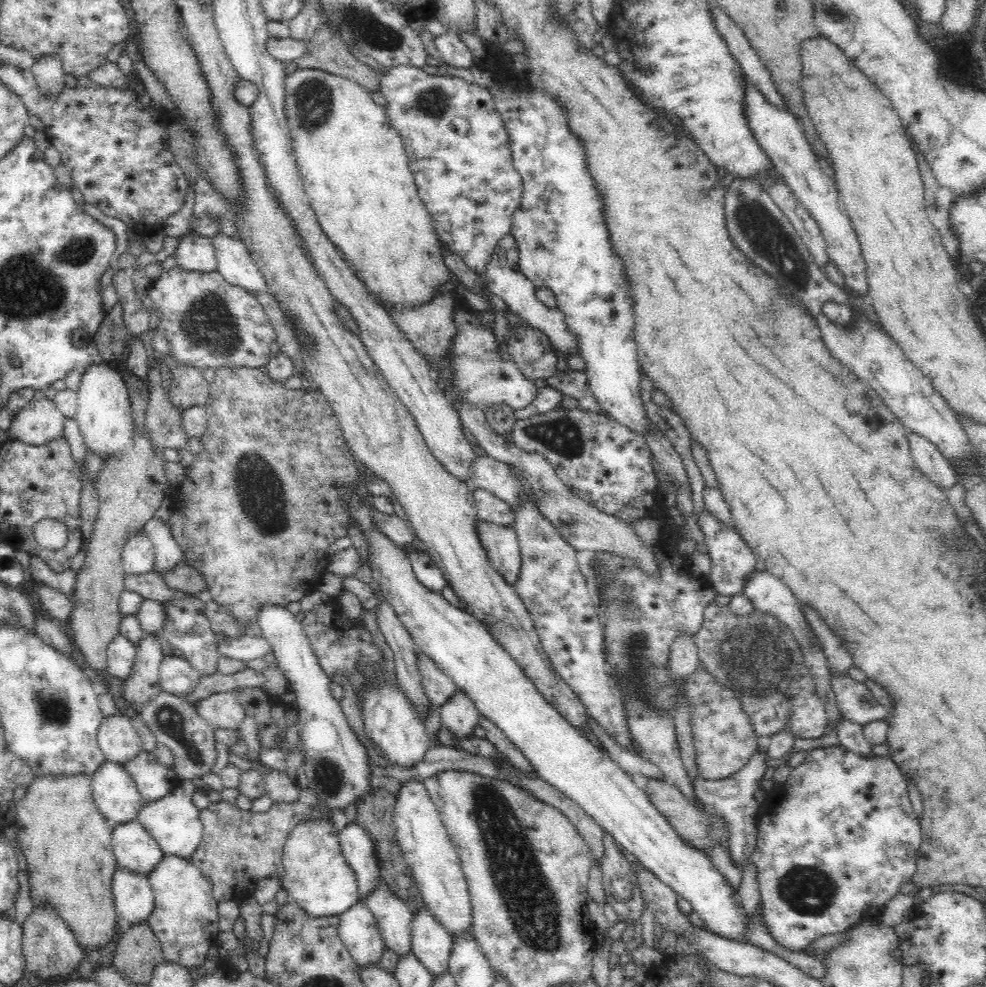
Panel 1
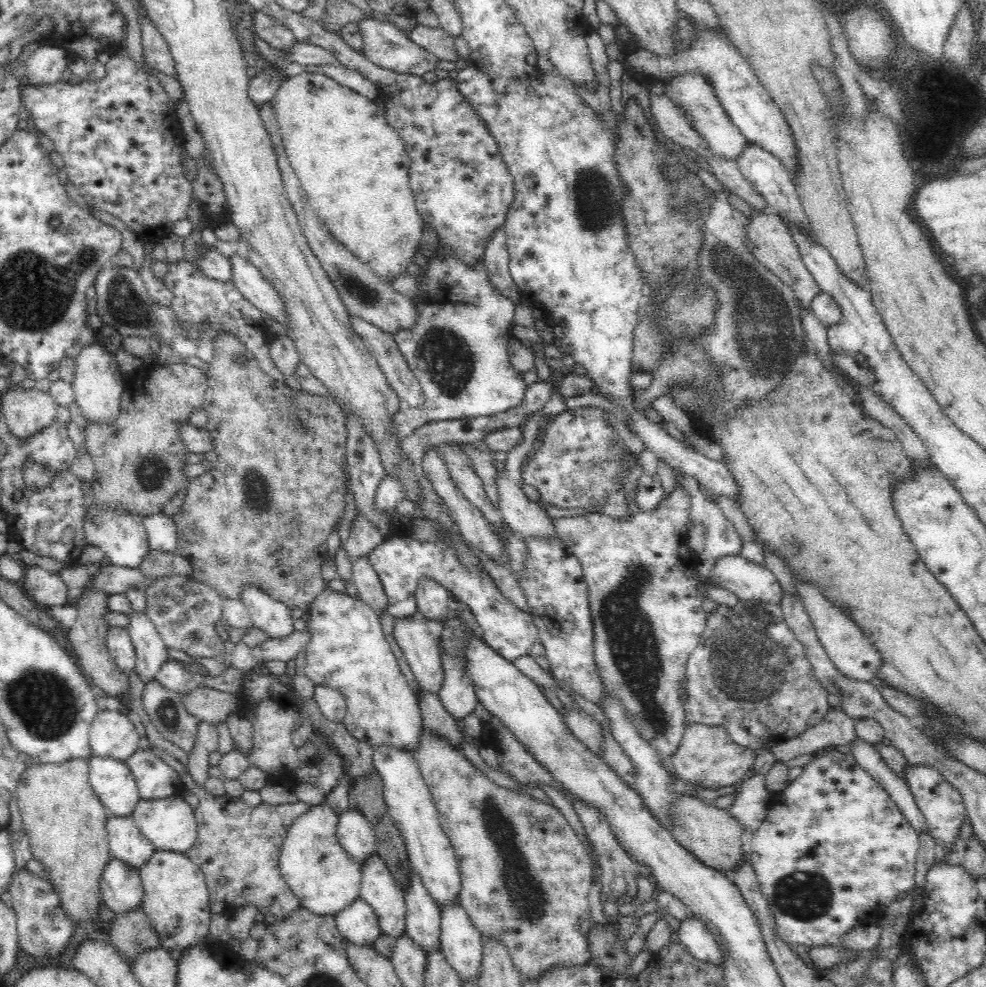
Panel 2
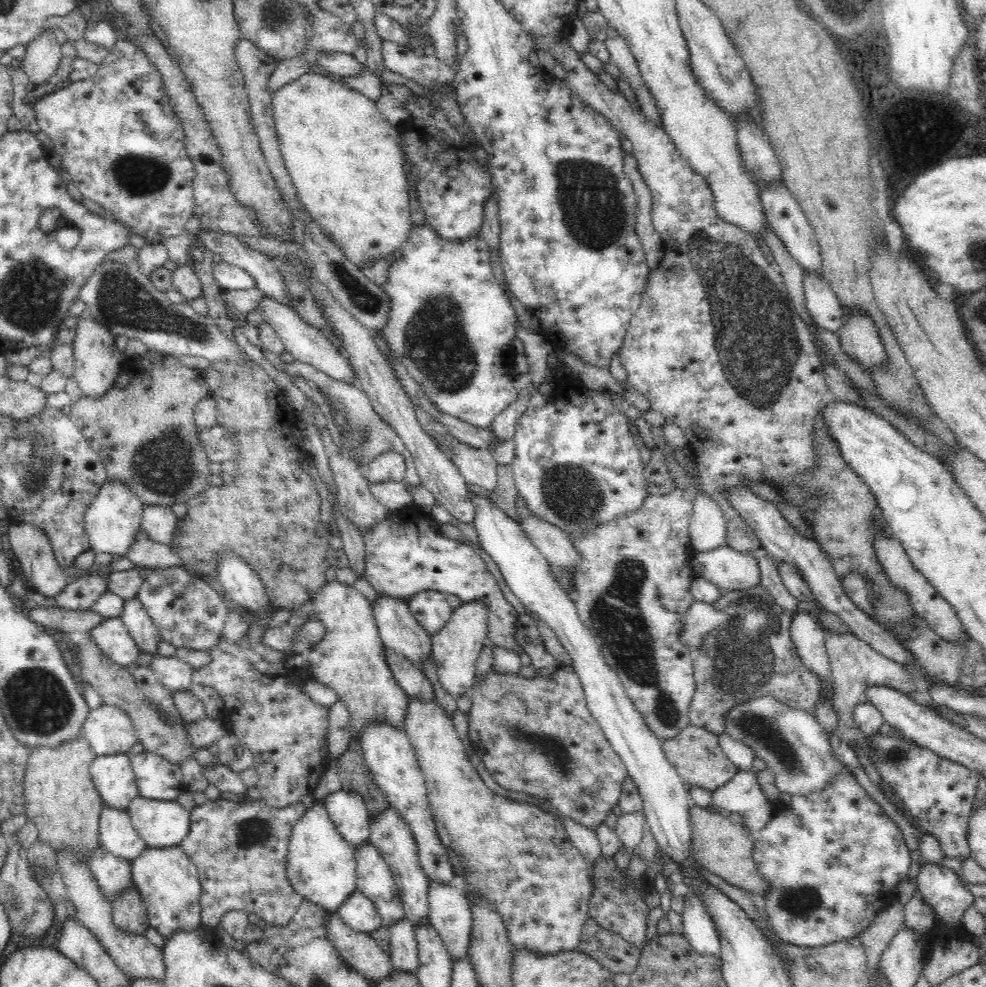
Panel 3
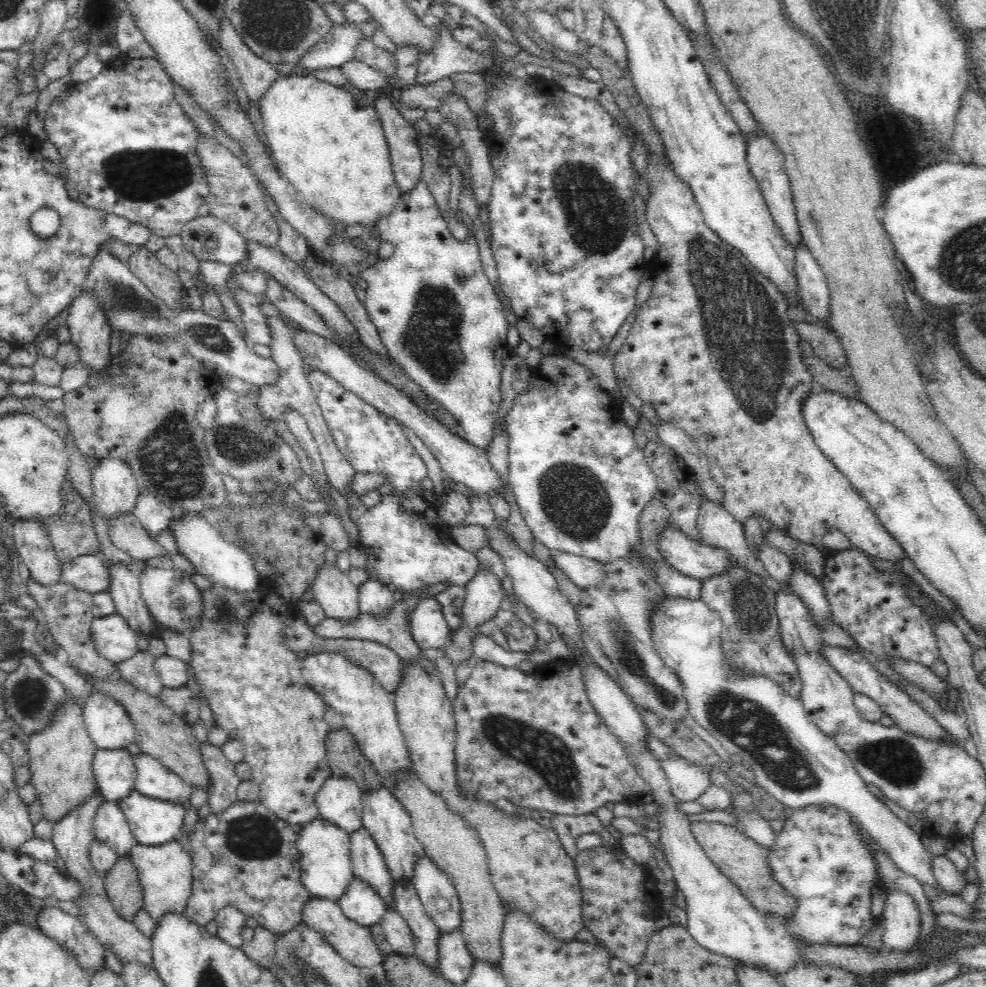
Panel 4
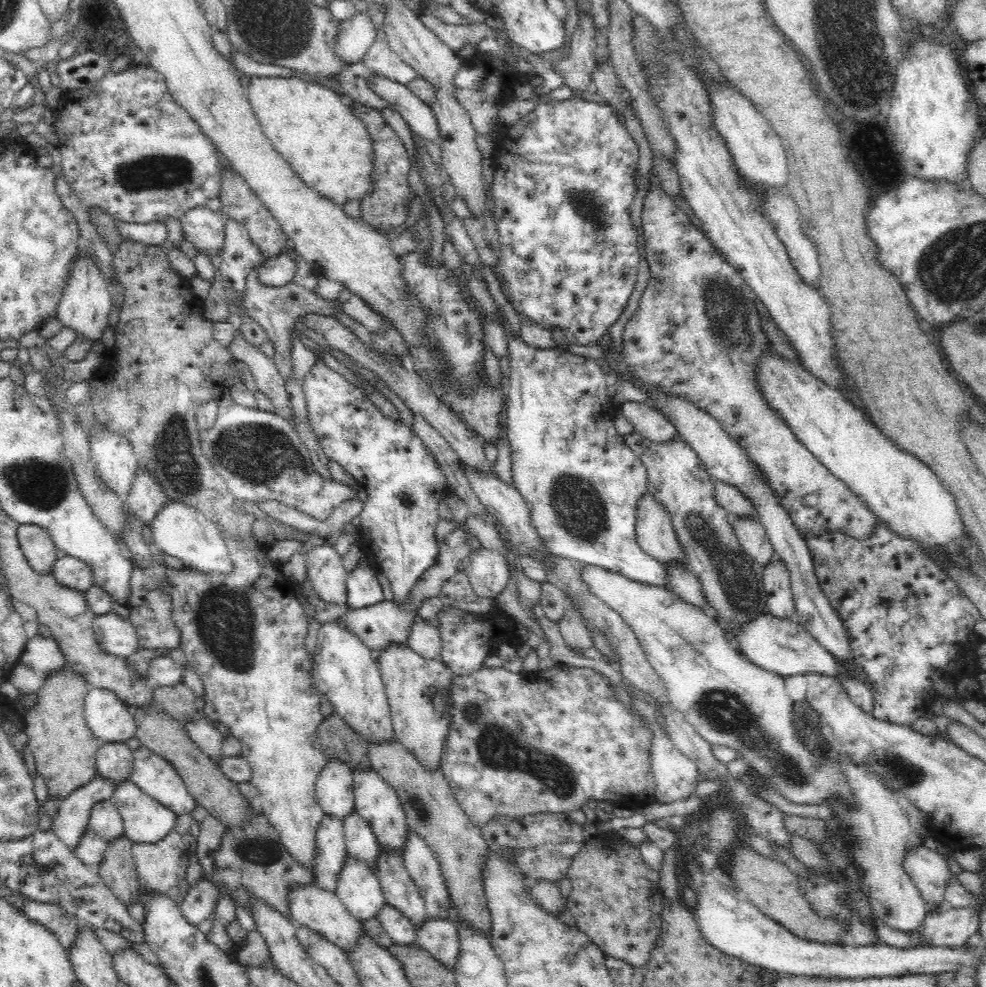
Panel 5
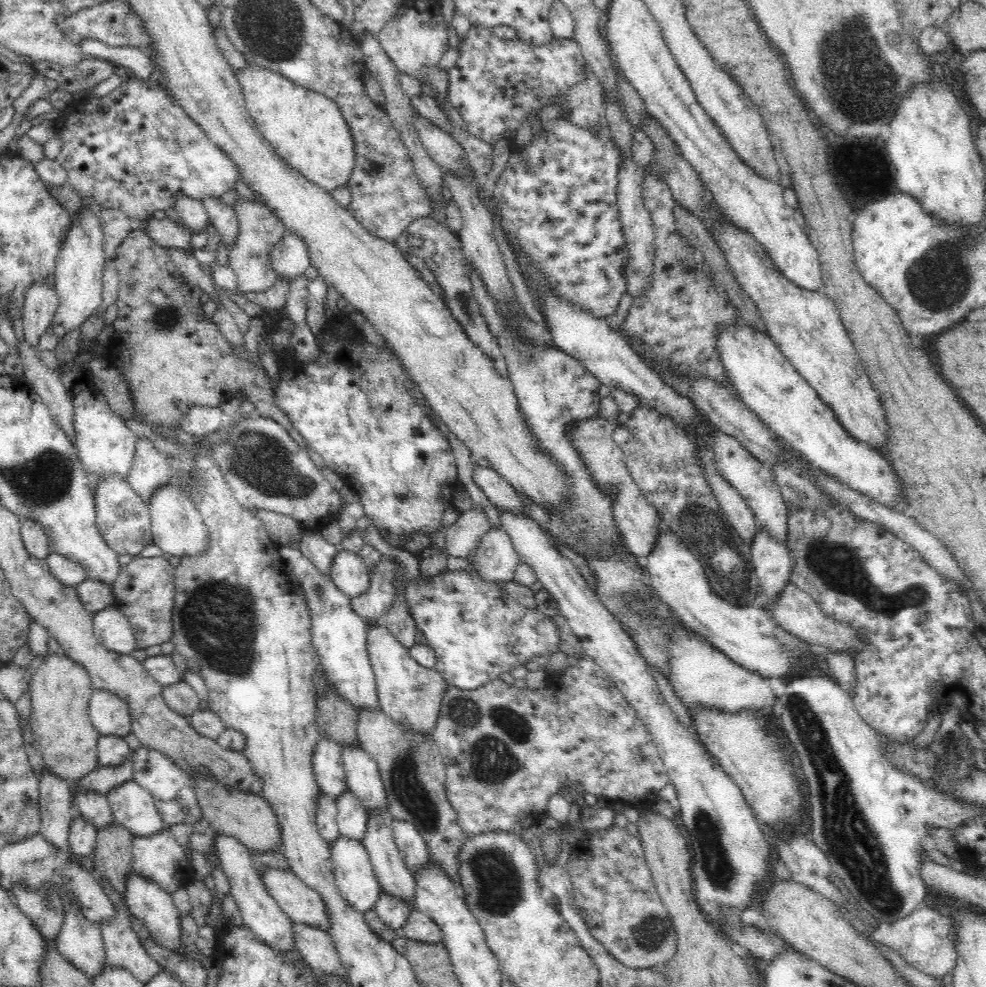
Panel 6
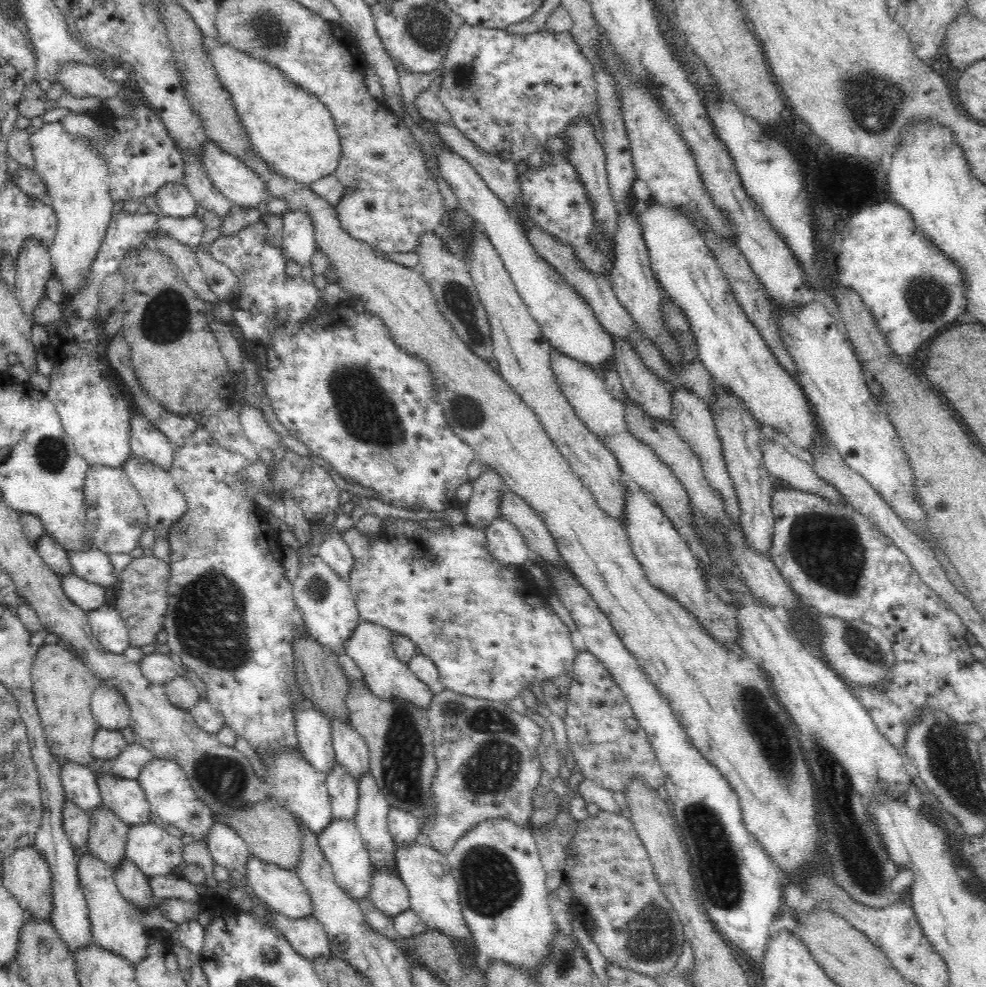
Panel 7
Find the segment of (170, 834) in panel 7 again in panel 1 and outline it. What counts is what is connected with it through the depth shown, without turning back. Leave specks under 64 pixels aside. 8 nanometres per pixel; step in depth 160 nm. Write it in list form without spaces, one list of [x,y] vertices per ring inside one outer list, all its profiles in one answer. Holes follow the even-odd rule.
[[[163,854],[152,869],[146,876],[154,893],[154,910],[145,921],[157,936],[165,960],[196,968],[213,951],[215,938],[220,934],[213,885],[189,859],[178,855]]]

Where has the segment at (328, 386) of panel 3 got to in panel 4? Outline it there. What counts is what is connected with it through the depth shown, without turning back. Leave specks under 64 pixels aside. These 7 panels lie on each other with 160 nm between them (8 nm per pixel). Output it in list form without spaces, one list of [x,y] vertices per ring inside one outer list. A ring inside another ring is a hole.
[[[98,244],[98,252],[91,262],[83,290],[92,293],[100,301],[113,330],[156,339],[180,339],[192,356],[217,376],[226,372],[256,387],[273,385],[278,380],[278,365],[271,358],[256,355],[251,345],[244,343],[241,333],[231,321],[214,318],[201,309],[187,308],[170,313],[166,304],[153,296],[141,280],[132,274],[125,261],[110,255],[111,252],[104,244]]]

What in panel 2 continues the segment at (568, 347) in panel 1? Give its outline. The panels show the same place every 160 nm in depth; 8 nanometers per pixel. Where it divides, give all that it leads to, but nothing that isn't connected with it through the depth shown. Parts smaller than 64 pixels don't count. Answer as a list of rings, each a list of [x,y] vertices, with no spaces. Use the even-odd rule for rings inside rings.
[[[496,228],[490,240],[486,242],[483,257],[484,267],[488,270],[490,281],[502,295],[518,303],[520,294],[514,285],[509,272],[509,254],[507,251],[507,238],[501,228]]]

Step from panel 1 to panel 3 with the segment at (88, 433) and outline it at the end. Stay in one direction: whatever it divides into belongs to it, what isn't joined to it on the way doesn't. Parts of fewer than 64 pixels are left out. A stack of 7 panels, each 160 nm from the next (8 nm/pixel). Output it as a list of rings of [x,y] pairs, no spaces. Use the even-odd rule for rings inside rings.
[[[87,312],[80,315],[76,324],[73,353],[75,356],[75,371],[73,377],[79,384],[80,391],[90,397],[102,397],[114,384],[114,380],[120,374],[120,366],[126,355],[120,352],[115,343],[115,336],[108,328],[100,325],[94,316]]]

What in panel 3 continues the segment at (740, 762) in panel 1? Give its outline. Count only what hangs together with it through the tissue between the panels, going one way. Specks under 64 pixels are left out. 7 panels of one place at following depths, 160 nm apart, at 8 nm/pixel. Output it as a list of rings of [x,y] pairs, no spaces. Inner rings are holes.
[[[688,725],[677,736],[662,740],[662,751],[669,764],[685,783],[695,784],[706,790],[712,791],[722,786],[739,772],[718,746],[715,734],[702,727]]]

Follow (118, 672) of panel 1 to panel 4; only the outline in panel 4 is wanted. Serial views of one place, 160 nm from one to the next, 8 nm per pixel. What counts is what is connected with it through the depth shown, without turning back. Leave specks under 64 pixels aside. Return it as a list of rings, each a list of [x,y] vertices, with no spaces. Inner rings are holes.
[[[118,613],[94,617],[91,639],[99,655],[116,664],[139,651],[136,645],[137,632]]]

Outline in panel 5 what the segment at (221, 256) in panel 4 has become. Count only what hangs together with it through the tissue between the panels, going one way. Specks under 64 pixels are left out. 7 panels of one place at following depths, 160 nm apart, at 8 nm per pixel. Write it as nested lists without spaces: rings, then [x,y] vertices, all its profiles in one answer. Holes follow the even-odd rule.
[[[206,205],[190,208],[179,218],[186,240],[206,255],[218,252],[221,255],[224,244],[224,223],[220,212],[214,212]]]

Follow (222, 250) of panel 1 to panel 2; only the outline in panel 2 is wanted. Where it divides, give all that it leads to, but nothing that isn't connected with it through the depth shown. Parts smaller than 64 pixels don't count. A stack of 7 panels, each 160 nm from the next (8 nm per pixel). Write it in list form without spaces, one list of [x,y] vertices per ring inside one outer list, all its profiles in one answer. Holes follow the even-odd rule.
[[[236,255],[229,258],[232,262],[231,282],[238,291],[252,304],[258,308],[263,317],[270,316],[288,332],[288,315],[286,304],[280,299],[276,290],[270,285],[260,270],[256,269],[246,258]]]

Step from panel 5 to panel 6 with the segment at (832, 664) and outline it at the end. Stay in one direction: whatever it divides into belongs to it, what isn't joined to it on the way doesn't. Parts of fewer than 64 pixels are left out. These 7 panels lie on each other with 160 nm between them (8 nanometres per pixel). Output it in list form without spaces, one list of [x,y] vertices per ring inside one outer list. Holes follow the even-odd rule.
[[[658,526],[654,550],[646,554],[644,570],[646,579],[659,596],[674,612],[681,624],[690,631],[704,637],[722,651],[734,663],[758,674],[772,674],[782,677],[788,672],[798,672],[804,668],[817,666],[816,656],[808,643],[786,633],[776,624],[772,613],[752,607],[734,606],[718,596],[700,561],[688,550],[681,538]]]

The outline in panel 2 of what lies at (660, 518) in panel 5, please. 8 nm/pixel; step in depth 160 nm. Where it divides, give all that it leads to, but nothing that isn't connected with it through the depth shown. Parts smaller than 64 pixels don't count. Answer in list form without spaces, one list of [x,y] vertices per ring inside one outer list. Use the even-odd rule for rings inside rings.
[[[740,554],[718,556],[712,564],[709,582],[730,590],[739,599],[774,604],[780,602],[783,590],[774,573],[763,564],[752,562]]]

